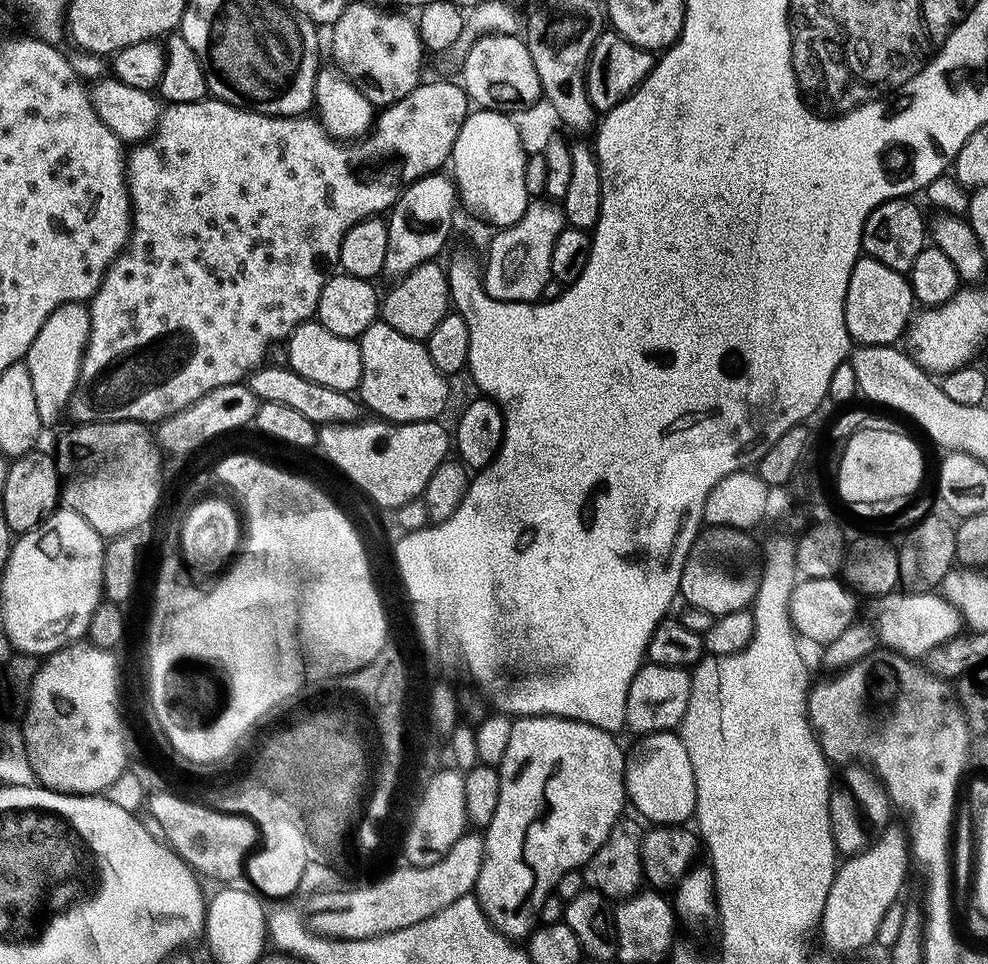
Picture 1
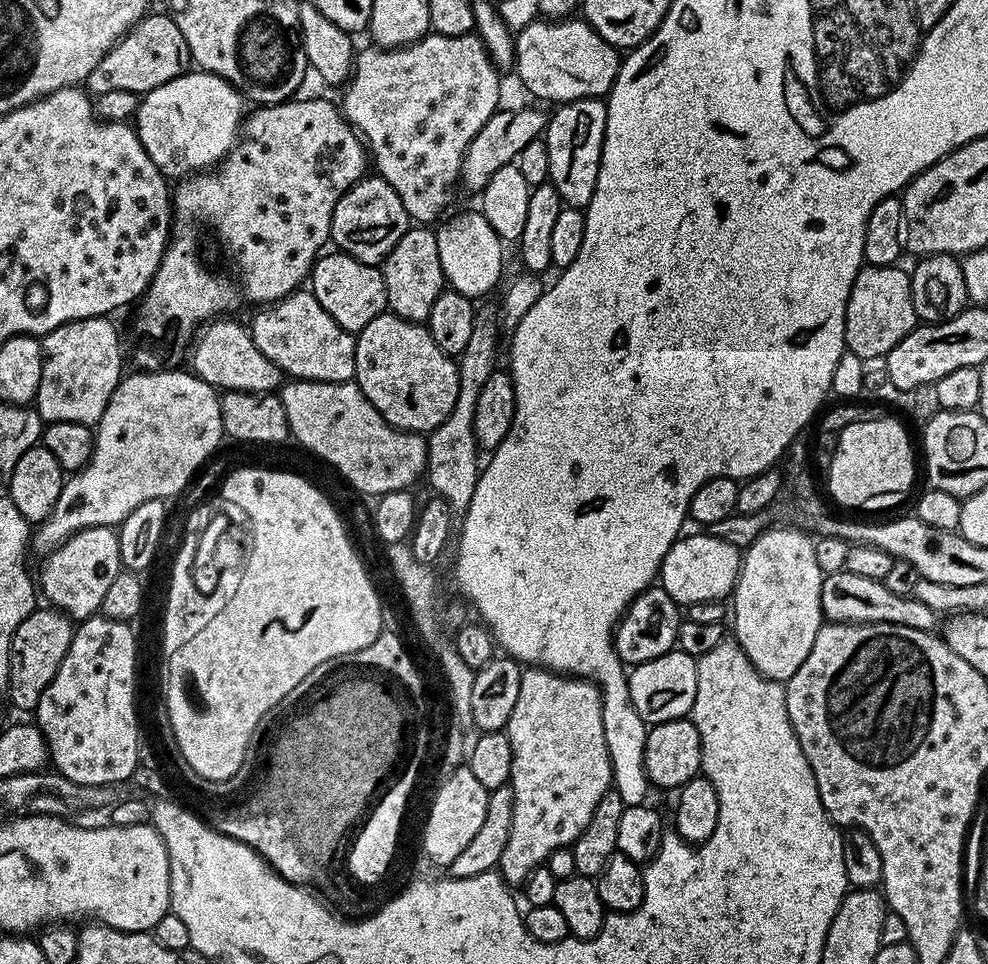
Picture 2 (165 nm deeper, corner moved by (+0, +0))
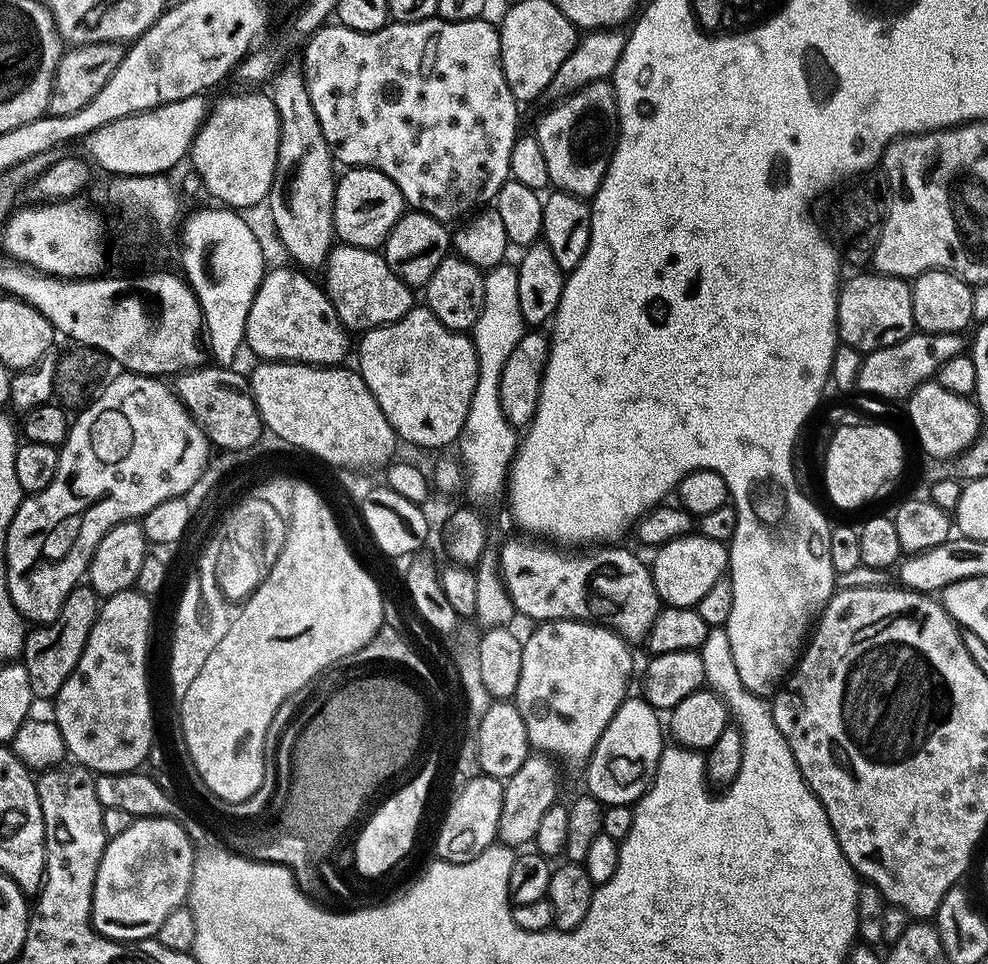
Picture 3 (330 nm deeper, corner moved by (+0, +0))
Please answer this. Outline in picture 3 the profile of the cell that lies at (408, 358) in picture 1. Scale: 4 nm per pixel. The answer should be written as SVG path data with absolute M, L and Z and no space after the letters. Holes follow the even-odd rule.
M414 306L398 322L390 322L372 328L369 332L363 333L359 340L360 353L357 354L356 360L360 363L358 365L360 377L366 382L370 394L374 394L374 402L378 402L378 406L382 406L382 414L386 414L386 422L390 422L390 426L396 431L397 437L403 443L405 440L406 443L413 444L416 448L444 448L447 444L455 445L463 428L463 423L466 422L467 410L474 395L475 386L478 385L478 358L476 357L473 337L463 332L452 332L446 326L442 326L442 322L438 322L438 318L434 318L434 314L426 306Z

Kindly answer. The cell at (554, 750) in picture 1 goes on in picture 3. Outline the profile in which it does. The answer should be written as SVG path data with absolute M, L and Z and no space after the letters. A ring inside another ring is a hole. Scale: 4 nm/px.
M580 618L540 622L523 641L522 674L518 678L518 690L514 703L526 722L528 743L537 753L547 754L557 761L569 760L583 765L591 760L594 746L600 743L602 734L614 718L618 706L629 695L628 679L632 676L630 645L611 627L599 622L585 622Z

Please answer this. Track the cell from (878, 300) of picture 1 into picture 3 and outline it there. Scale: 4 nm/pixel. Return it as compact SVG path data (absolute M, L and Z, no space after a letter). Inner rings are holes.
M864 270L861 276L852 276L841 283L836 297L836 331L840 344L848 344L861 354L882 350L902 342L912 335L914 302L912 289L907 279L899 276L885 276L875 270Z

